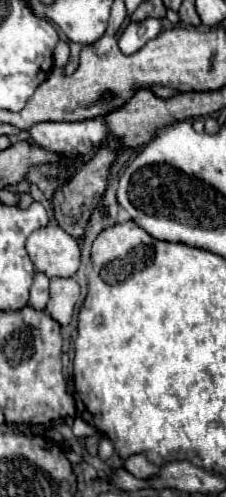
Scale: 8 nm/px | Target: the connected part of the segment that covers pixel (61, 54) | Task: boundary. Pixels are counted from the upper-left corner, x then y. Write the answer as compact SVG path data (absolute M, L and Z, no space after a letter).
M59 41L55 51L53 51L53 59L55 59L55 67L63 67L69 59L69 45L65 41Z

